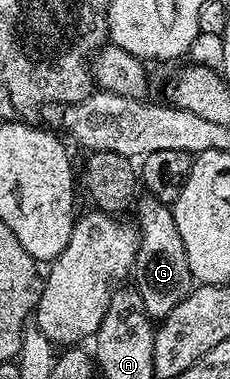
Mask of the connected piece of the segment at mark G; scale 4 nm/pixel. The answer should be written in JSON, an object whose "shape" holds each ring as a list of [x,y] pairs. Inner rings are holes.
{"shape":[[[141,198],[138,199],[139,218],[137,217],[139,251],[133,267],[133,282],[141,300],[145,300],[145,312],[153,320],[162,320],[191,293],[193,279],[189,272],[189,260],[185,256],[181,232],[177,232],[177,220],[171,215],[171,206],[162,202],[160,198]]]}

